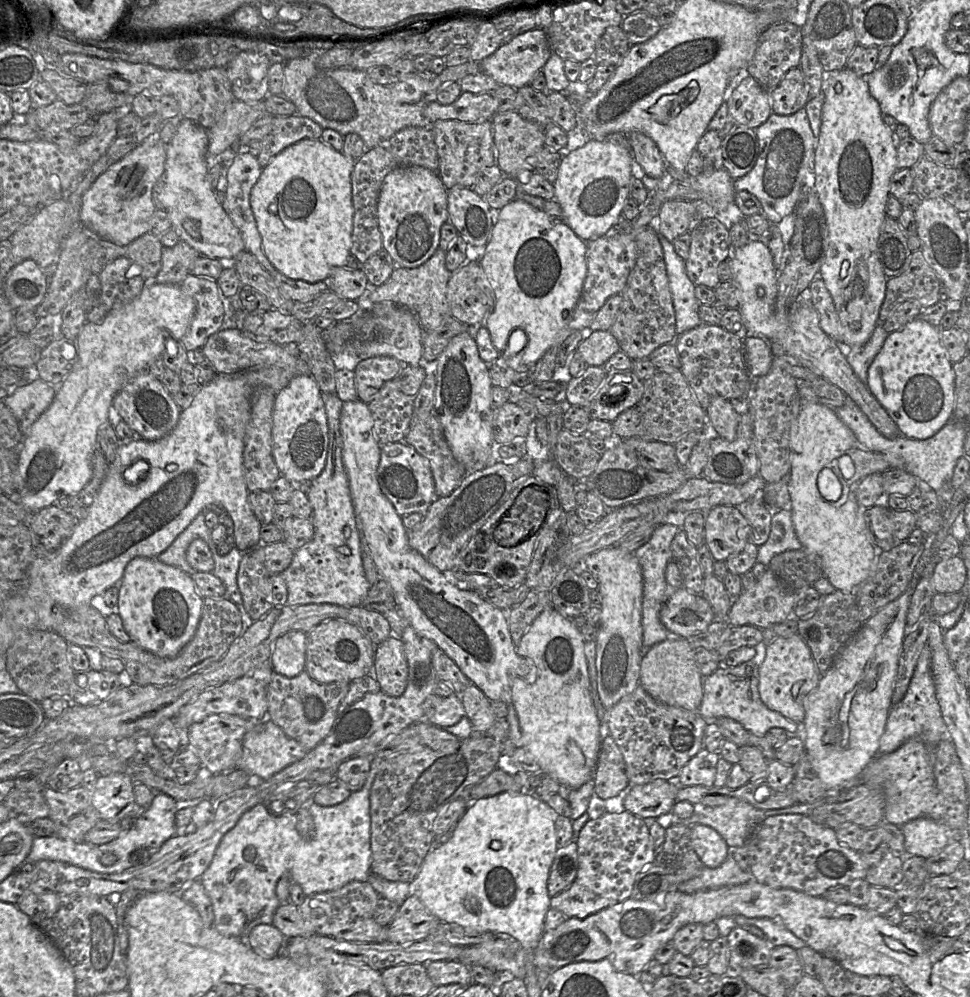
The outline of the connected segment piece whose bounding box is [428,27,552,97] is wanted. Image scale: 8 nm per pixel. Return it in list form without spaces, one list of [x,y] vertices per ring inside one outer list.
[[[539,27],[534,28],[515,35],[510,41],[501,44],[494,53],[481,61],[470,60],[458,66],[446,66],[439,75],[430,75],[428,97],[433,97],[442,85],[448,82],[459,82],[466,75],[478,72],[489,75],[499,85],[520,89],[523,86],[530,85],[534,76],[542,70],[551,54],[552,50],[547,39],[546,30]]]

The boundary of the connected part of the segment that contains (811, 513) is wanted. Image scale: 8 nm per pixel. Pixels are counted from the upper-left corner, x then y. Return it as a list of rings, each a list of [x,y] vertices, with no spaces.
[[[802,401],[790,434],[788,508],[792,513],[796,536],[803,548],[820,558],[824,576],[841,592],[850,592],[873,573],[877,556],[882,550],[872,543],[864,518],[864,511],[868,508],[863,508],[857,502],[856,489],[860,482],[848,485],[844,478],[838,478],[842,484],[842,496],[836,502],[829,502],[821,496],[817,479],[820,471],[830,461],[858,447],[856,436],[833,409],[818,402]]]

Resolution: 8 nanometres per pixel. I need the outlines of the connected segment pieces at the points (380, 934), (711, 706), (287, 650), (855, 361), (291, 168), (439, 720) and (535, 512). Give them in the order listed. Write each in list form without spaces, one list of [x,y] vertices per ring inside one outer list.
[[[351,881],[340,889],[306,896],[298,909],[305,922],[313,926],[315,934],[348,942],[381,943],[387,942],[386,927],[380,926],[373,919],[373,913],[379,899],[380,895],[369,882]]]
[[[753,659],[735,667],[719,667],[712,675],[704,678],[703,698],[698,712],[706,720],[706,724],[720,717],[728,717],[740,723],[748,732],[759,737],[765,736],[772,728],[782,728],[789,735],[800,734],[800,724],[770,710],[762,702],[758,684],[759,665]]]
[[[289,631],[275,641],[270,664],[274,672],[293,678],[305,671],[307,633]]]
[[[877,324],[870,339],[862,345],[845,347],[846,358],[857,377],[866,385],[868,369],[880,352],[888,333],[882,324]]]
[[[302,139],[279,152],[262,168],[251,189],[250,206],[262,240],[262,250],[273,267],[294,280],[324,281],[335,267],[344,267],[351,248],[353,160],[321,139]]]
[[[431,694],[423,704],[424,720],[437,727],[451,727],[464,717],[465,709],[457,694],[442,697]]]
[[[536,487],[523,489],[515,499],[514,504],[502,517],[494,531],[494,539],[497,544],[503,547],[513,547],[521,543],[531,534],[533,527],[538,527],[543,519],[550,512],[550,496]]]

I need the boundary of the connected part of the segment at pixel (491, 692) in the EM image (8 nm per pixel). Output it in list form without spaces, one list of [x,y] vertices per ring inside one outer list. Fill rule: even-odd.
[[[356,399],[353,401],[344,402],[342,404],[342,410],[340,414],[340,434],[342,438],[342,461],[348,477],[349,489],[354,507],[354,515],[356,517],[357,529],[360,534],[360,540],[362,537],[367,542],[380,579],[386,580],[391,586],[394,593],[397,609],[408,622],[408,624],[412,626],[412,628],[418,634],[433,641],[439,649],[441,649],[450,659],[452,659],[462,671],[462,673],[471,681],[471,683],[477,686],[490,701],[502,701],[502,694],[504,690],[506,690],[506,688],[511,688],[511,677],[514,674],[517,675],[517,668],[520,664],[520,657],[516,653],[516,647],[513,644],[509,631],[507,611],[503,611],[489,604],[488,602],[483,600],[476,591],[470,588],[459,588],[456,585],[452,584],[442,572],[432,566],[423,558],[421,554],[419,554],[417,551],[413,550],[409,546],[407,539],[408,531],[403,525],[402,517],[396,513],[393,505],[381,492],[381,489],[379,487],[377,478],[377,467],[380,459],[381,446],[377,442],[373,433],[373,419],[366,403],[360,401],[359,399]]]

